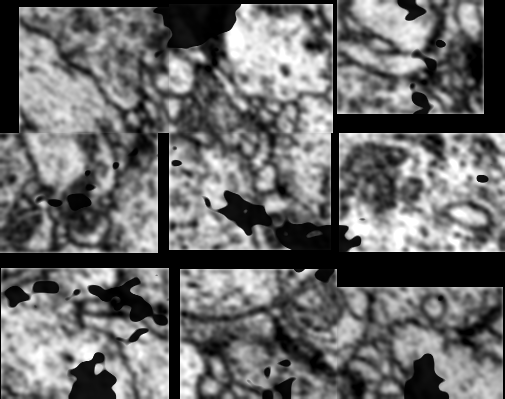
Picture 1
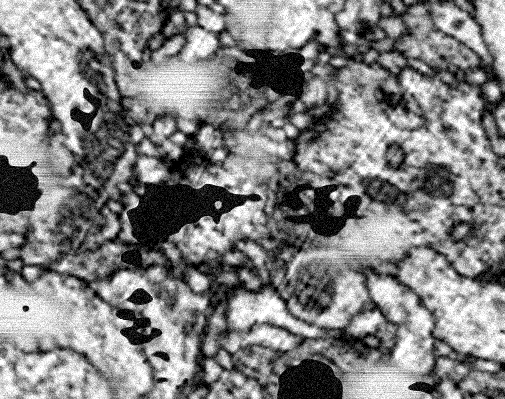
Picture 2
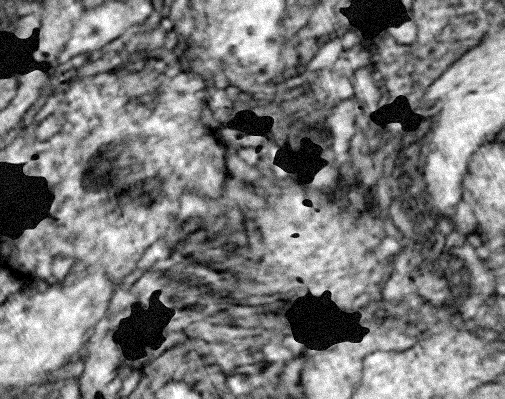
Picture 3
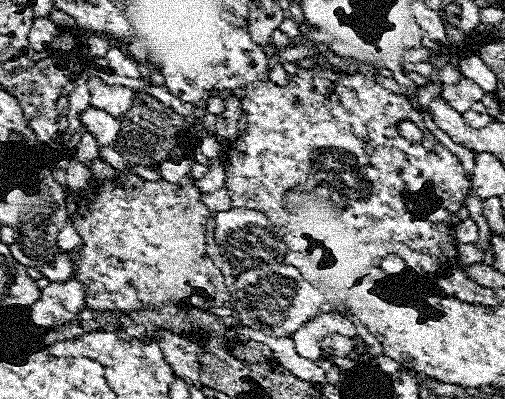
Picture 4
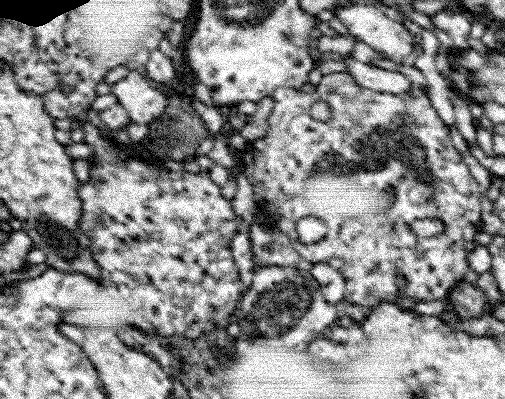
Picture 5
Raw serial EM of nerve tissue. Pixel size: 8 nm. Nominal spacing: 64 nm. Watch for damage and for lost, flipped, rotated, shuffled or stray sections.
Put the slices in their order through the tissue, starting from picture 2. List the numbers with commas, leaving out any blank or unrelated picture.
2, 3, 4, 1, 5

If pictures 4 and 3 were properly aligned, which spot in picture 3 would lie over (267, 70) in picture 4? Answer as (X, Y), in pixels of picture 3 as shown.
(184, 65)

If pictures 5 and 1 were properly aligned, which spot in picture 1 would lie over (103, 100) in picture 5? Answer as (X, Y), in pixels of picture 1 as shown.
(157, 77)

